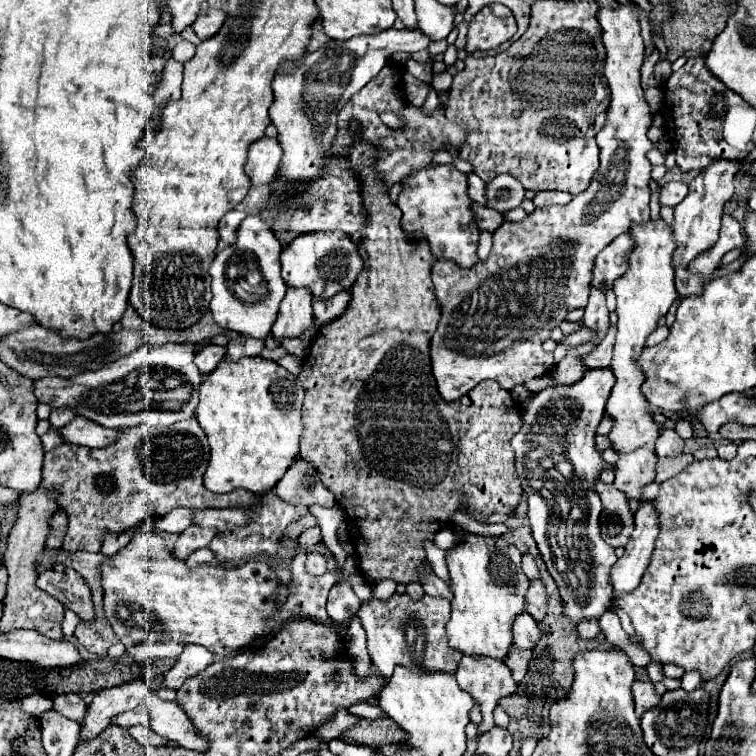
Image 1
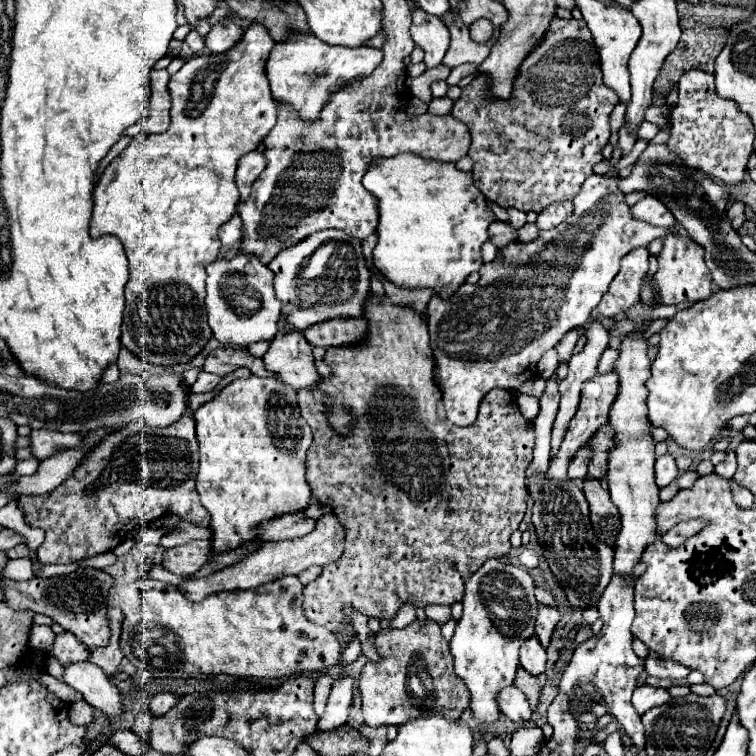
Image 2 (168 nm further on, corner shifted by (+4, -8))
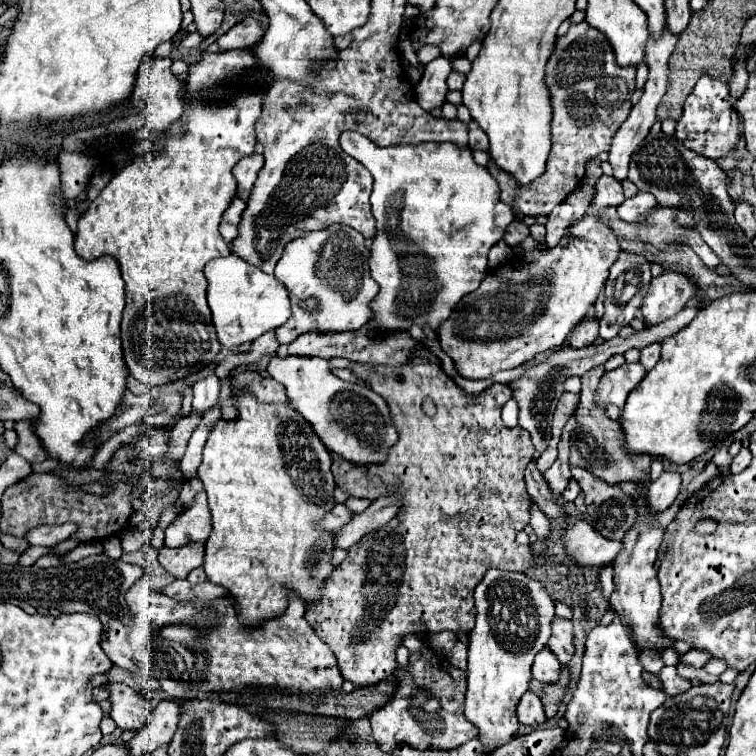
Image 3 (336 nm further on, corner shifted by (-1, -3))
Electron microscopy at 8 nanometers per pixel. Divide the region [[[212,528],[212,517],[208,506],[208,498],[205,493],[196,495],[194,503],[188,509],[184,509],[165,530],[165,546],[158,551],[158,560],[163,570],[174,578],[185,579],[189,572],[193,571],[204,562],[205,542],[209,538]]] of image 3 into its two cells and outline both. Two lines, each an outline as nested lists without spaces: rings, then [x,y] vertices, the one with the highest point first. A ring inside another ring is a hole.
[[[205,493],[196,495],[194,503],[184,509],[165,530],[165,546],[178,548],[193,541],[206,541],[212,528],[212,517]]]
[[[193,542],[183,547],[164,546],[158,551],[158,560],[163,570],[174,578],[185,579],[204,562],[205,542]]]

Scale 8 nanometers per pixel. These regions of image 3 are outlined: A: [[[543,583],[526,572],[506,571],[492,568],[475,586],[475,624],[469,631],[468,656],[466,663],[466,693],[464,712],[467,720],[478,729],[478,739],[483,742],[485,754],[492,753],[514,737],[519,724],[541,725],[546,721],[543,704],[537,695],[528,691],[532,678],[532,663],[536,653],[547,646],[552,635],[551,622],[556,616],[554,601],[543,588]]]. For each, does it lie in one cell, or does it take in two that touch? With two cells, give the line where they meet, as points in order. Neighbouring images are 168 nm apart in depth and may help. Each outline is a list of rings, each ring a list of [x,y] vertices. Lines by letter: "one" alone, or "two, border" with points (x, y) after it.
A: two, border (527, 691), (516, 704), (515, 714), (519, 723)

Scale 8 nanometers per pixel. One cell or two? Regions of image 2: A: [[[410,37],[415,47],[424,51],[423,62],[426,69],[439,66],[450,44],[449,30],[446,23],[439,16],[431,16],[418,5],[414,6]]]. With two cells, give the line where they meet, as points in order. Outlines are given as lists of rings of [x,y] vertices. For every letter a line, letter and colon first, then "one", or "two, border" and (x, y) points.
A: one

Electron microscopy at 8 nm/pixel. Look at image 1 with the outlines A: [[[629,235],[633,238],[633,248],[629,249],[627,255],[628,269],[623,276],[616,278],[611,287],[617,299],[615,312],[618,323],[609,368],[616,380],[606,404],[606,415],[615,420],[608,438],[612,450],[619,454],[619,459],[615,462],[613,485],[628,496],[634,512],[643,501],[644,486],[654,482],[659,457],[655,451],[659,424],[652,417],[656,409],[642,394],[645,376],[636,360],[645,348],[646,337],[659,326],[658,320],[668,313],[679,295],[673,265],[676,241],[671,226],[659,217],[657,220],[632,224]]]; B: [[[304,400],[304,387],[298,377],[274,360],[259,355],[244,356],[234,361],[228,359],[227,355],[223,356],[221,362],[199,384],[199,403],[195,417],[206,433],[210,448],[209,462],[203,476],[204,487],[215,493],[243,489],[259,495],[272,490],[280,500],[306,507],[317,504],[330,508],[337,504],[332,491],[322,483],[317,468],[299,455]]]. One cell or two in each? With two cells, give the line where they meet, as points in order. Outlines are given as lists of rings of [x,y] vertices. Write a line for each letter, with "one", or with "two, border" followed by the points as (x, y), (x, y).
A: one
B: two, border (298, 454), (284, 472), (272, 489)

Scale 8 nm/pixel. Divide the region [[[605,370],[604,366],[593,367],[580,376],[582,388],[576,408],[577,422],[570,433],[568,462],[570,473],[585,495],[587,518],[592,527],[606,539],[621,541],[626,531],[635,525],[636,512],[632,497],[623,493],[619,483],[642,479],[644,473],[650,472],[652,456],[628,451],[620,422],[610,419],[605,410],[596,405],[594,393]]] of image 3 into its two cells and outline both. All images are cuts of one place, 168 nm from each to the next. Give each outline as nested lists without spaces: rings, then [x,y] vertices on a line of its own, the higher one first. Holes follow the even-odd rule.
[[[604,366],[593,367],[580,376],[582,388],[576,408],[577,422],[570,433],[569,466],[588,469],[595,477],[610,484],[619,484],[622,481],[636,482],[642,479],[644,473],[650,472],[652,456],[628,451],[625,447],[625,431],[620,422],[610,419],[605,410],[596,405],[594,393],[605,370]]]
[[[570,467],[570,473],[579,483],[585,495],[587,518],[592,523],[592,527],[606,539],[623,540],[626,531],[635,525],[636,512],[633,507],[632,497],[623,493],[622,489],[619,488],[619,484],[606,483],[595,477],[588,469]]]

